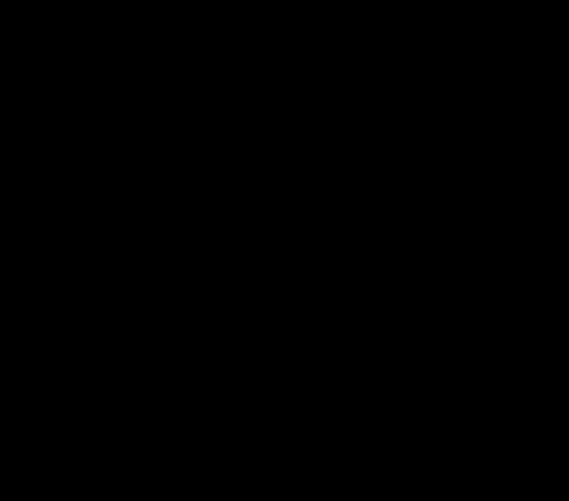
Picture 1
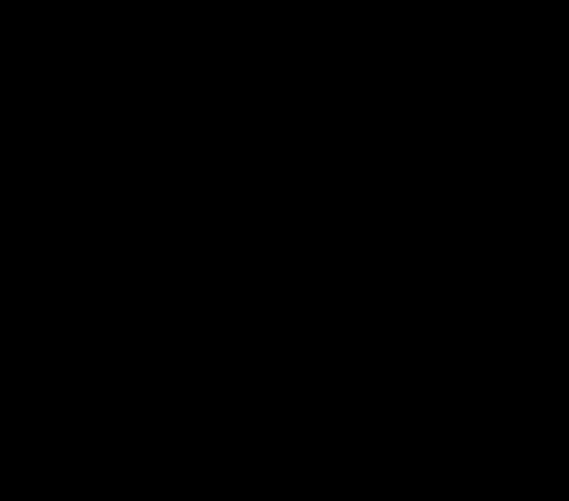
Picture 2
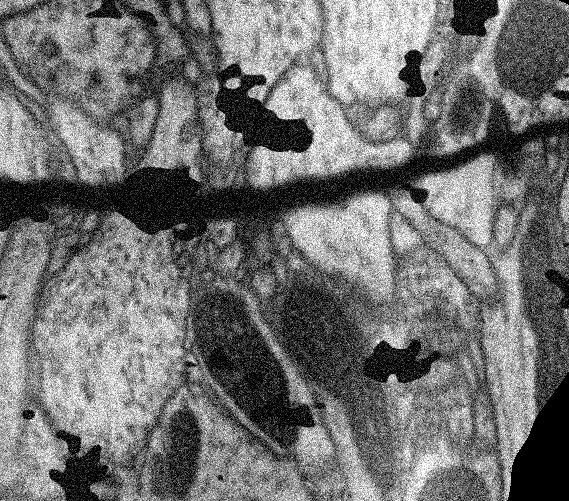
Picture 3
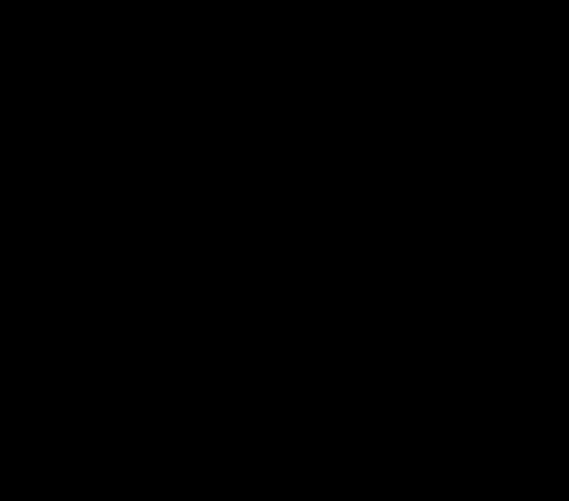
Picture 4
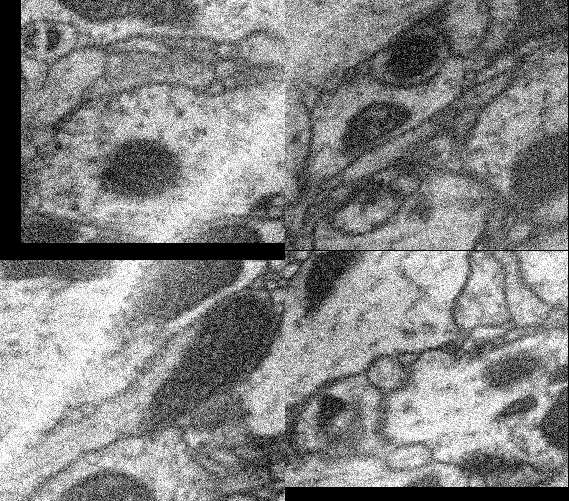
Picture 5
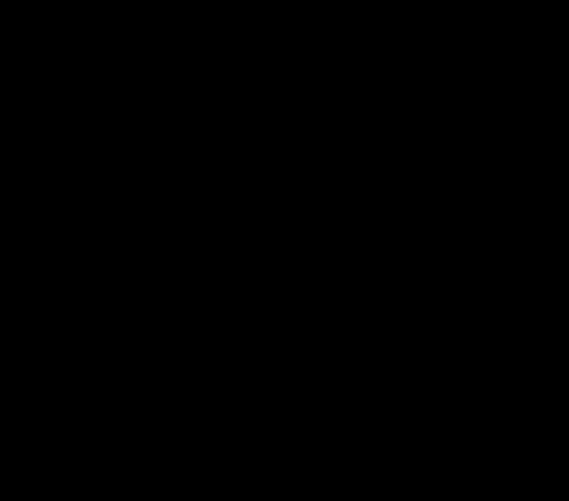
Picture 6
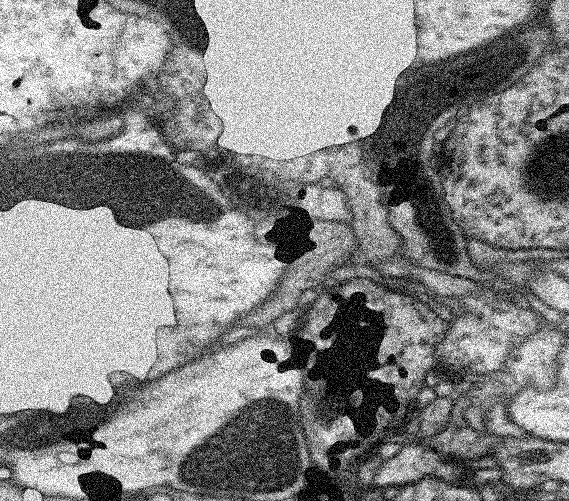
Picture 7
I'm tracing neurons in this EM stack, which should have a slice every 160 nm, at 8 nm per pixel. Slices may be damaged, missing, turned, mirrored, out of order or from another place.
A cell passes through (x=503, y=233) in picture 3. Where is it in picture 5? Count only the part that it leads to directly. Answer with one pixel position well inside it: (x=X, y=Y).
(x=415, y=457)

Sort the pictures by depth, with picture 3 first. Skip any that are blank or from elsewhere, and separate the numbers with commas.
3, 5, 7

